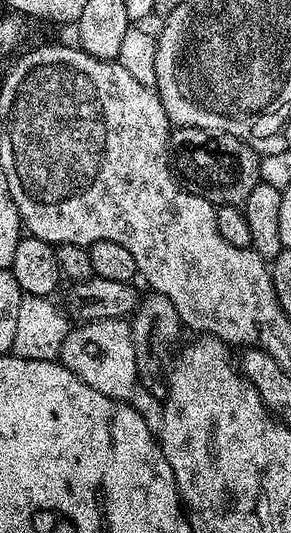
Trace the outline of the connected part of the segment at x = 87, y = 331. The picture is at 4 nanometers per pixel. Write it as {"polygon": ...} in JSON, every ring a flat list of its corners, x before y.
{"polygon":[[124,319,85,321,72,327,61,345,58,360,82,383,102,391,102,395,127,402,138,388,132,326]]}

